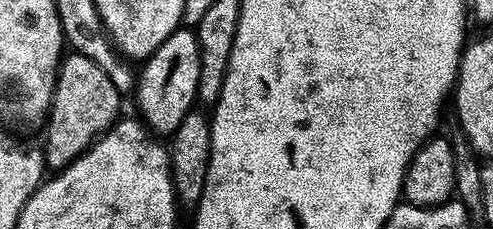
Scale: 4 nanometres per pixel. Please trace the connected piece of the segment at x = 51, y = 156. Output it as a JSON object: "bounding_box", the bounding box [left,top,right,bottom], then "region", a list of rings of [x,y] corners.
{"bounding_box":[43,52,123,171],"region":[[[66,52],[57,69],[57,86],[53,92],[53,101],[49,104],[47,124],[44,126],[43,152],[46,166],[53,171],[66,169],[102,133],[108,133],[109,128],[122,116],[121,101],[123,95],[117,90],[115,83],[111,83],[111,79],[103,75],[103,70],[95,67],[91,59],[87,59],[87,55]]]}

